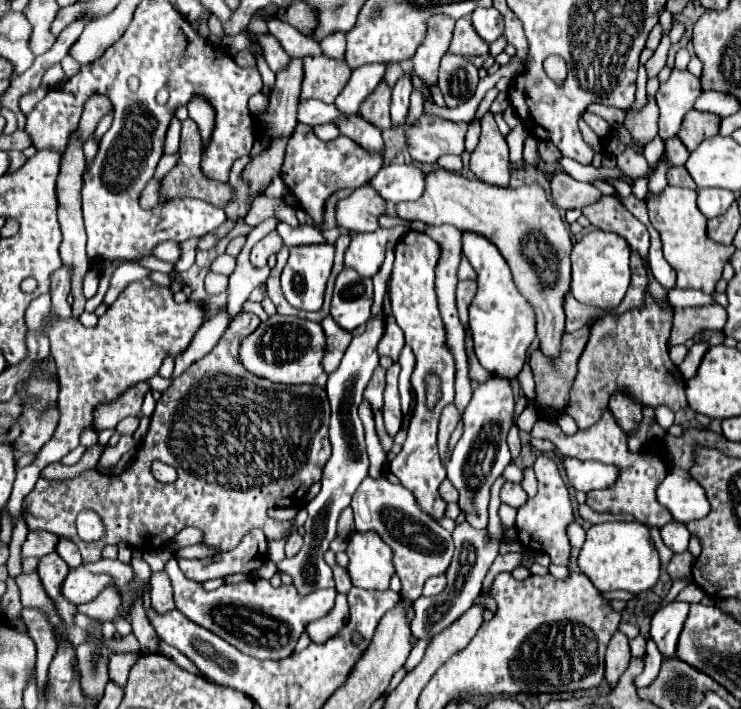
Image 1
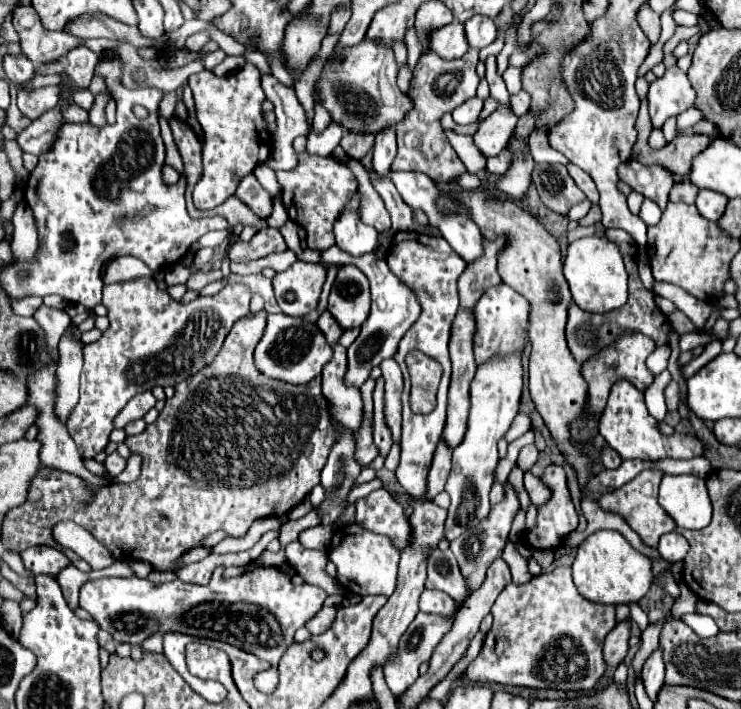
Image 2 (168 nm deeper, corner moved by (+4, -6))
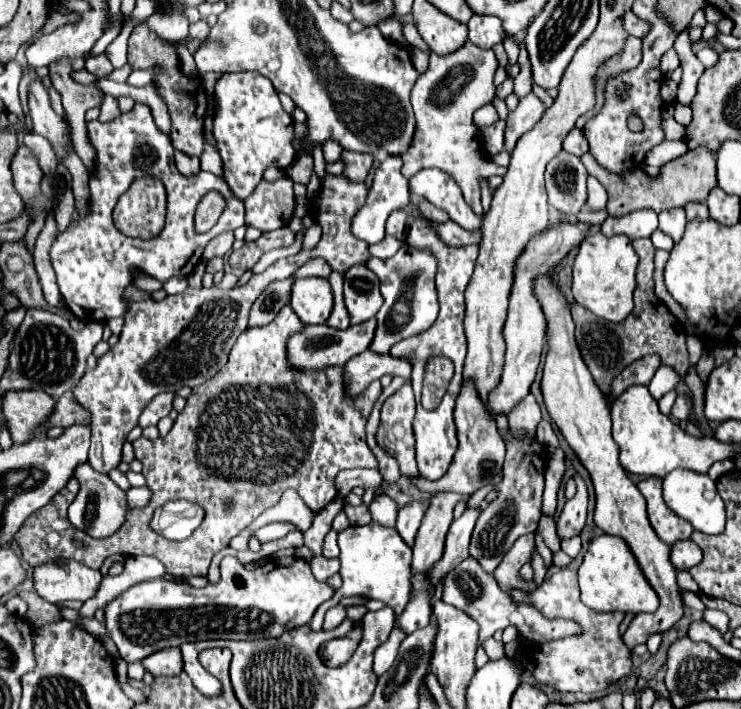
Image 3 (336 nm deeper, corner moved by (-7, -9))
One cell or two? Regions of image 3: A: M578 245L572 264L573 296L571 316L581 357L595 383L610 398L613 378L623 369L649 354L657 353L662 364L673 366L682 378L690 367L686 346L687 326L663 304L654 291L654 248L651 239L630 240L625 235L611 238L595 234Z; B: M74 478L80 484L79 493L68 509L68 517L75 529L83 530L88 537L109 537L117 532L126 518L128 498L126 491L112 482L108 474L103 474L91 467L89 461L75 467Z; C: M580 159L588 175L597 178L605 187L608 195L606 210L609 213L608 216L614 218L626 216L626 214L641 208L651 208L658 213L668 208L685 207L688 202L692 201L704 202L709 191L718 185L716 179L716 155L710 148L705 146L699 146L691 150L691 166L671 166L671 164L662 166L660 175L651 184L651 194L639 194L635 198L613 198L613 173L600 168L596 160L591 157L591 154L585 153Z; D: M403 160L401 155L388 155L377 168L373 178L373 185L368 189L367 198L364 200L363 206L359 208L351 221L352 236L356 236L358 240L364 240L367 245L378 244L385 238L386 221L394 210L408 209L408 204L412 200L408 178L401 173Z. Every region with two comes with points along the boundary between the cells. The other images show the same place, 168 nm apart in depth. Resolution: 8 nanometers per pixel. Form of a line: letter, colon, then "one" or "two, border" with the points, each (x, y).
A: two, border (632, 241), (638, 260), (630, 312), (621, 321), (613, 322), (599, 318), (575, 301)
B: one
C: one
D: one

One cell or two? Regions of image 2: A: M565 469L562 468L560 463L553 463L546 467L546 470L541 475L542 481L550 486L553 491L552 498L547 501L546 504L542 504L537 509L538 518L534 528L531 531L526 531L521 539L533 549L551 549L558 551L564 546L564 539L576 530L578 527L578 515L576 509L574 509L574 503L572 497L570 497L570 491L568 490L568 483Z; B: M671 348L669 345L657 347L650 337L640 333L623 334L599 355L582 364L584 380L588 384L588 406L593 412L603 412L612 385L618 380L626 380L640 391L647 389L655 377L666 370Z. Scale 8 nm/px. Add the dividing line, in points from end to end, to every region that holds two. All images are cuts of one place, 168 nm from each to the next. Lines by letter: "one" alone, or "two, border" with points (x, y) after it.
A: one
B: two, border (657, 347), (645, 359), (645, 366), (654, 377)

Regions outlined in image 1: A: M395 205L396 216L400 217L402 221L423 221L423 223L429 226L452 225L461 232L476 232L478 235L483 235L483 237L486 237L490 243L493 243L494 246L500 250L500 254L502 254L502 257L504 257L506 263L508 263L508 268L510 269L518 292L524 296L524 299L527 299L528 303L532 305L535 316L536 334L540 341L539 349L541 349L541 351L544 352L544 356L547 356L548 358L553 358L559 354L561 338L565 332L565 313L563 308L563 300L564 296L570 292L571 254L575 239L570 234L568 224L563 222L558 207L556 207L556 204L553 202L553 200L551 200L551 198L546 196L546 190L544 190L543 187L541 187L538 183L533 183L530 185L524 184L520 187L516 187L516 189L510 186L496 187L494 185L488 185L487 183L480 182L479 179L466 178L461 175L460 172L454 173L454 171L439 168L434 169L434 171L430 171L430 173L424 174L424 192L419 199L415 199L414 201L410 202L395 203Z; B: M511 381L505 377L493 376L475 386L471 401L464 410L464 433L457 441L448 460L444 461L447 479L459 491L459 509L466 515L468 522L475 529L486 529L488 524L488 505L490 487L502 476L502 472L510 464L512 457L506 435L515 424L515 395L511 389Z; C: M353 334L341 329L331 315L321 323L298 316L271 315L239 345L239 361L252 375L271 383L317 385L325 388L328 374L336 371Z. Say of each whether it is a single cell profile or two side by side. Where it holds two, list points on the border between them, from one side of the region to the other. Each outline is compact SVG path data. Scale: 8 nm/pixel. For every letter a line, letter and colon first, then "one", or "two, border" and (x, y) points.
A: one
B: one
C: two, border (320, 323), (325, 340), (320, 364), (327, 374)

